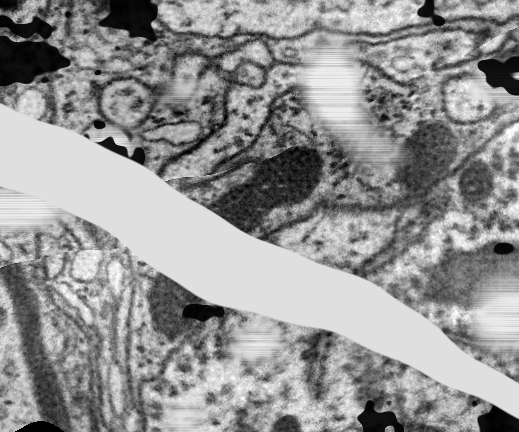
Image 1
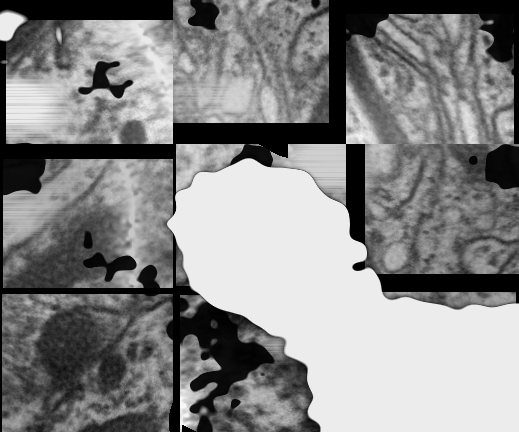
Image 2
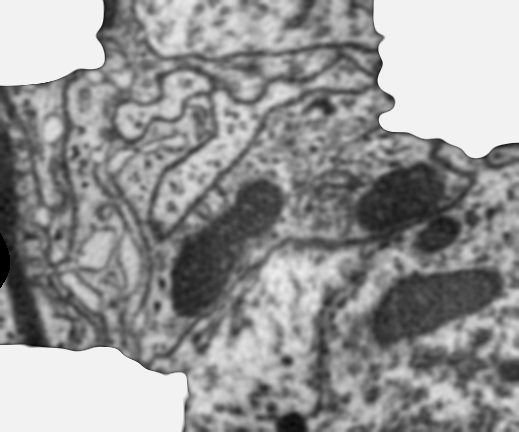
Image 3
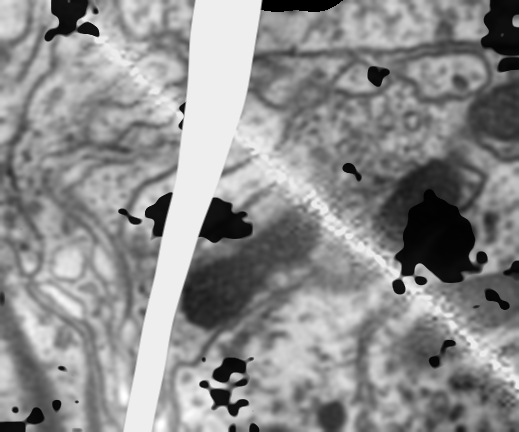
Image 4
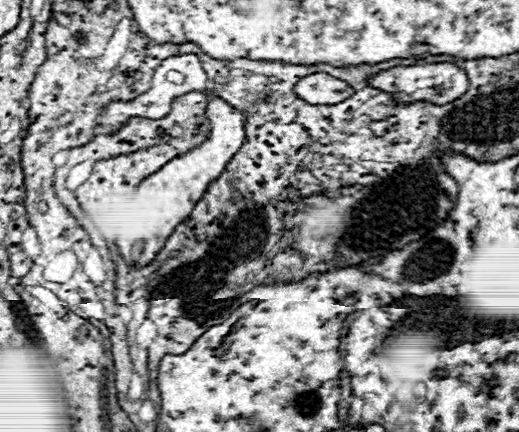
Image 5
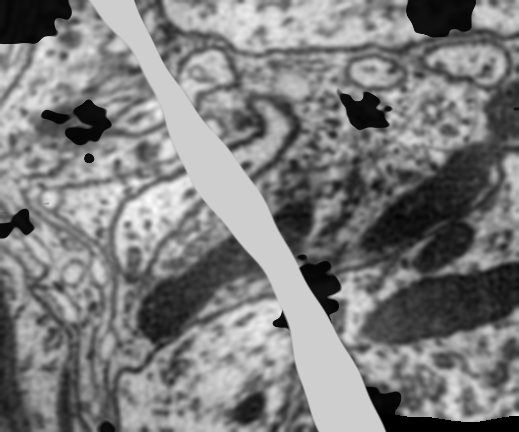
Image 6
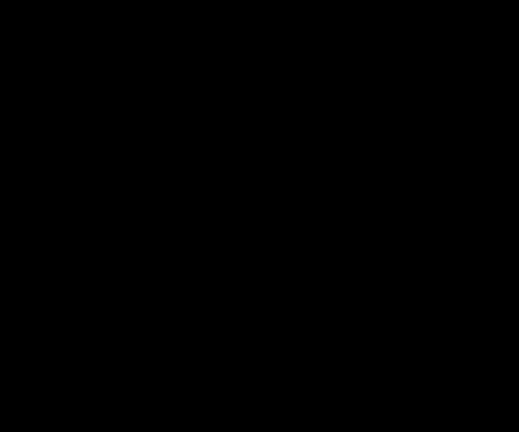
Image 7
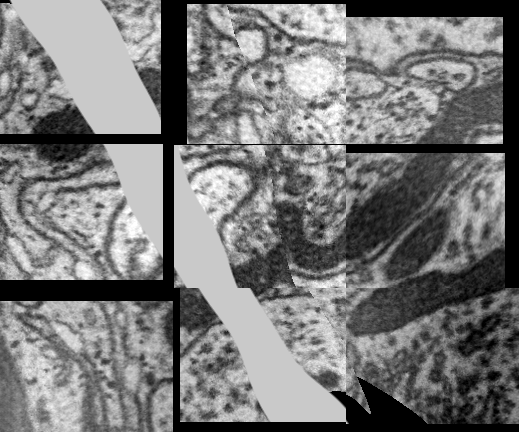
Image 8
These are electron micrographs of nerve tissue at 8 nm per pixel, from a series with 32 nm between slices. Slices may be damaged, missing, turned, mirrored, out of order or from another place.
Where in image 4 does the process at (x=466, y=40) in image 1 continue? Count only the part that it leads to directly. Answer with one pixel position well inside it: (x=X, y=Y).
(x=448, y=75)

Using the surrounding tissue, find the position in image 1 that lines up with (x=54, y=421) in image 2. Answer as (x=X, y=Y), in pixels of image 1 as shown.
(x=408, y=244)

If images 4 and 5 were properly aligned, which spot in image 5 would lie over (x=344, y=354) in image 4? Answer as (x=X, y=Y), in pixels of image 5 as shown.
(x=324, y=341)

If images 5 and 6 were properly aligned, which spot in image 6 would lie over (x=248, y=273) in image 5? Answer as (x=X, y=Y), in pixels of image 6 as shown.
(x=238, y=285)

